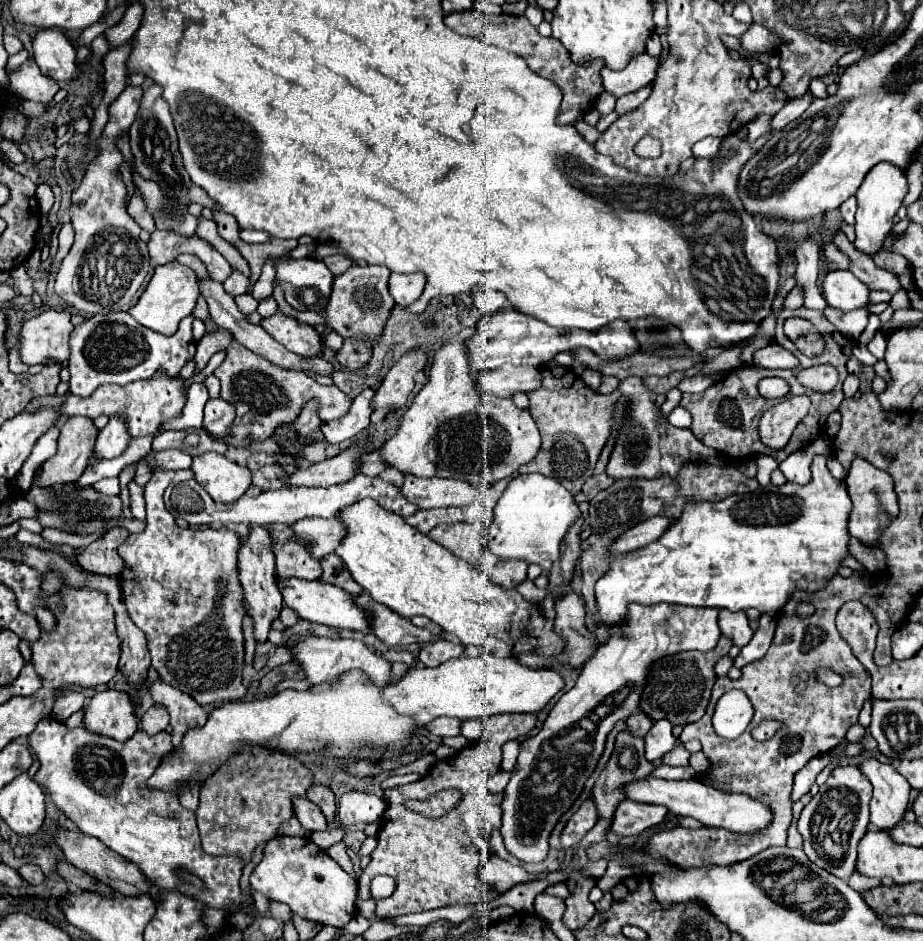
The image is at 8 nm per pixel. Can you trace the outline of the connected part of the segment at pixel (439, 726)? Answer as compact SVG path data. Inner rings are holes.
M438 718L434 722L430 722L428 730L440 738L446 738L446 736L458 736L460 734L460 728L462 728L462 720L460 718Z

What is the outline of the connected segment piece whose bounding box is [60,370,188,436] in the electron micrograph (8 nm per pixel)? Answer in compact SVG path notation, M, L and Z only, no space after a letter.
M166 372L154 374L150 380L138 380L126 386L100 386L92 396L82 398L68 394L62 404L62 416L88 416L98 418L100 414L126 414L126 422L130 422L130 434L134 436L156 436L160 434L160 426L172 418L180 418L188 400L188 386L182 376L168 376Z

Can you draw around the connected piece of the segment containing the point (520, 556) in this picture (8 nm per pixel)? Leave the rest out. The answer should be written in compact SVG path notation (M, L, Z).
M518 474L500 496L490 530L478 538L494 556L502 560L524 560L538 564L542 570L560 558L560 542L568 528L580 518L574 496L554 478L542 474Z

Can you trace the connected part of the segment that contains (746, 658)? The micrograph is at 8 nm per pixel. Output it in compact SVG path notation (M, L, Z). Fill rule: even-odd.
M762 614L760 618L760 628L758 632L752 636L752 640L740 650L738 658L734 660L734 666L736 668L742 668L758 658L764 658L766 652L768 652L768 646L772 642L772 636L774 636L774 628L776 628L776 618L774 614Z

